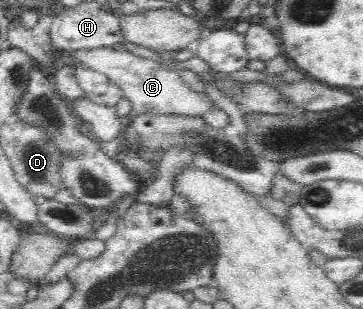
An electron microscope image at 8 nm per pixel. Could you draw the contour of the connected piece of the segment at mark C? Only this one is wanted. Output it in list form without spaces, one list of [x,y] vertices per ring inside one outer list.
[[[113,47],[88,48],[86,50],[71,51],[68,54],[72,66],[78,65],[102,73],[112,80],[132,103],[132,115],[142,112],[159,112],[160,114],[196,114],[206,113],[213,105],[206,93],[198,95],[188,90],[180,78],[180,72],[172,71],[154,60],[139,57],[124,48],[115,50]]]

